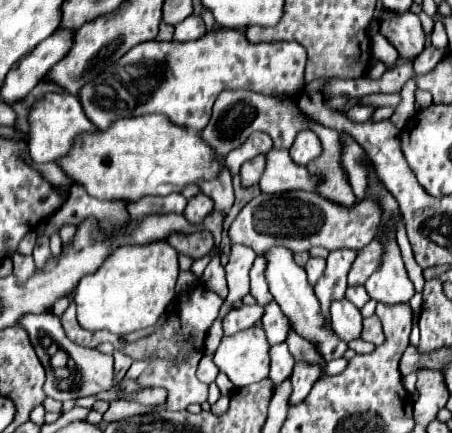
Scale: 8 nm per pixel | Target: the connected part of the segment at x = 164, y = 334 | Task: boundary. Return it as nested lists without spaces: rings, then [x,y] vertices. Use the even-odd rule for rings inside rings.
[[[194,285],[186,293],[180,293],[176,297],[174,305],[166,309],[168,319],[166,319],[166,323],[162,327],[158,327],[152,335],[148,335],[144,339],[138,339],[134,343],[128,343],[128,345],[122,345],[120,339],[114,333],[108,333],[108,331],[104,331],[104,337],[100,337],[98,331],[92,331],[92,333],[84,331],[76,321],[74,303],[60,317],[60,321],[62,321],[62,327],[64,327],[66,335],[68,335],[68,339],[72,339],[78,345],[98,347],[100,343],[108,341],[108,343],[114,345],[116,351],[122,351],[122,353],[130,355],[134,361],[150,361],[150,365],[138,377],[138,383],[142,387],[164,387],[164,389],[168,389],[166,409],[168,411],[182,411],[190,403],[204,403],[206,397],[208,397],[208,385],[198,381],[196,367],[198,367],[198,361],[200,361],[200,357],[204,353],[206,333],[208,333],[210,325],[214,323],[214,319],[218,317],[223,302],[224,299],[214,291],[206,289],[204,285]]]

